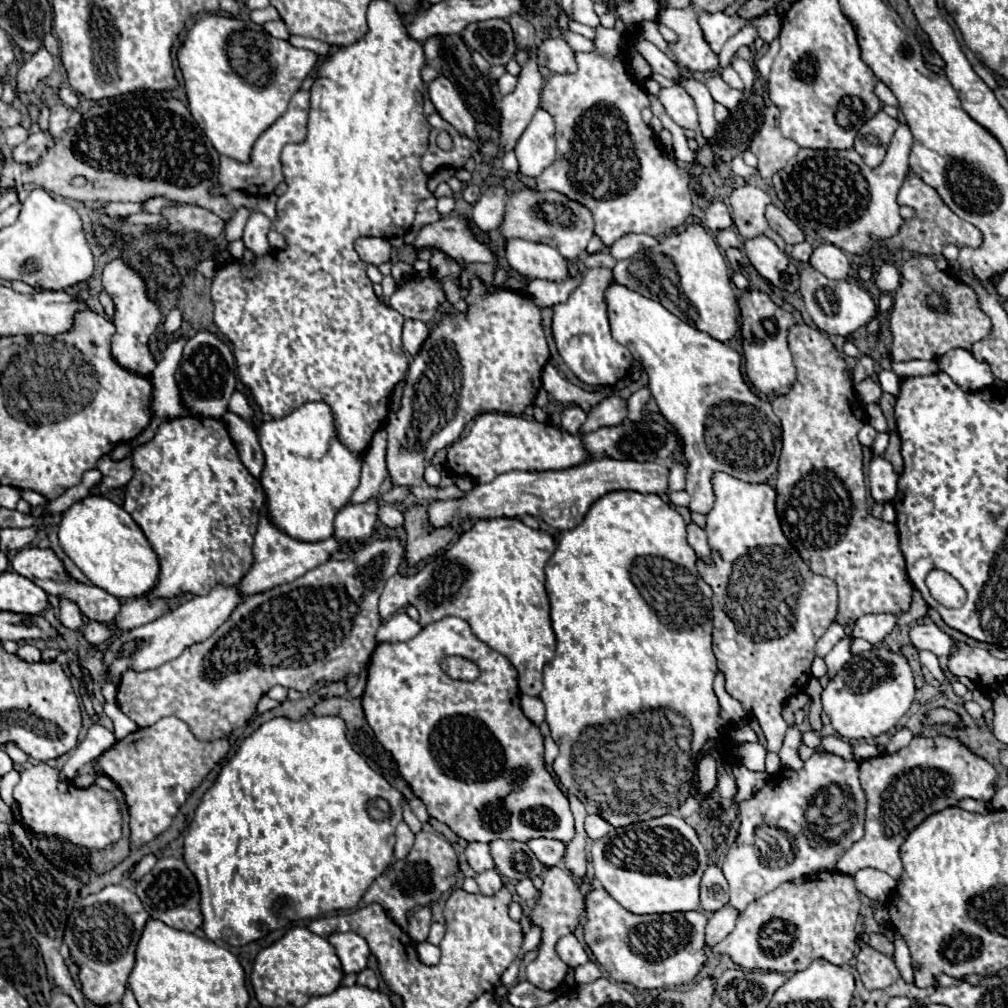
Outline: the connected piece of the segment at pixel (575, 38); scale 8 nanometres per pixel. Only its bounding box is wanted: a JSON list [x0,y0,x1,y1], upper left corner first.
[557,25,593,51]

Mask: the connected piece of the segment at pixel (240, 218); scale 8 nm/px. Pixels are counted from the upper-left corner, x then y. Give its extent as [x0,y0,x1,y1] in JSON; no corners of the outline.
[225,207,251,243]

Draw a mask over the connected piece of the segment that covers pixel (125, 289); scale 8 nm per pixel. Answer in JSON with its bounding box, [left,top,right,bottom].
[101,259,161,377]

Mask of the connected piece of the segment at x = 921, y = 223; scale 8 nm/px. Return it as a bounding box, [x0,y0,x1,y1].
[873,171,983,257]

